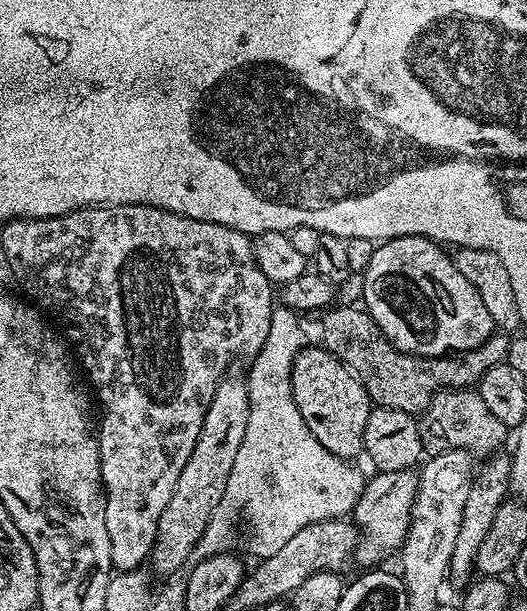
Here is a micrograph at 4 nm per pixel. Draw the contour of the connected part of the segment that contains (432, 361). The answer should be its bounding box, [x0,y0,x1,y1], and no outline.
[322,306,511,417]

